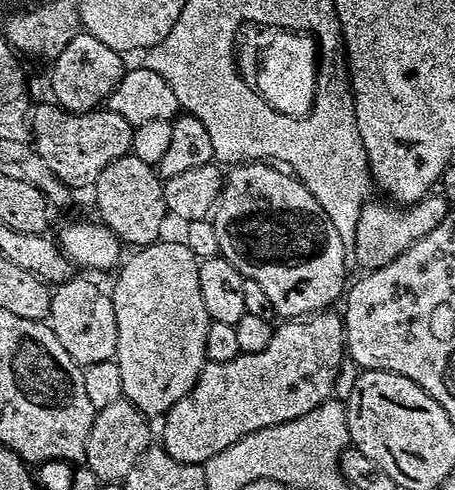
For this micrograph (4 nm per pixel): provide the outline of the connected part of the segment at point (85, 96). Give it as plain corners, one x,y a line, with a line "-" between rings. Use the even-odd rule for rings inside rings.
78,32
51,62
53,73
49,76
49,84
53,87
52,99
68,112
92,112
100,109
125,76
127,64
121,60
124,60
122,53
111,50
107,42
99,42
99,38
90,32

